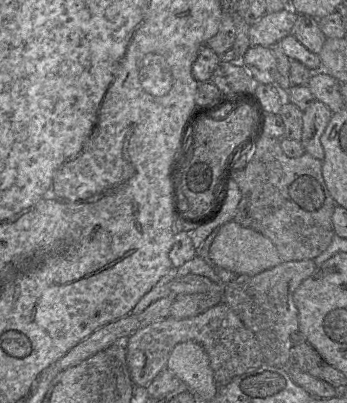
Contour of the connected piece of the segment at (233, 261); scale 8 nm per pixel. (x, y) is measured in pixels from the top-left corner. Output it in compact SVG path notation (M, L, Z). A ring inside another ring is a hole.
M234 220L219 227L218 235L209 248L209 255L217 266L236 275L256 275L282 262L275 245L269 238L251 228L241 226Z

